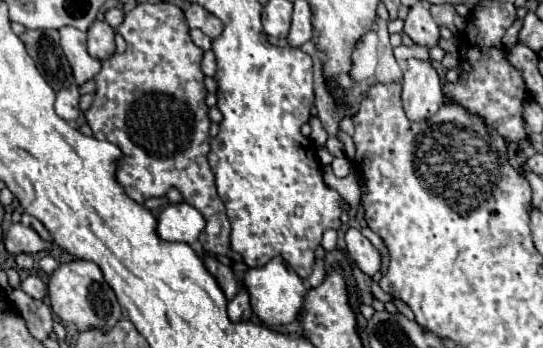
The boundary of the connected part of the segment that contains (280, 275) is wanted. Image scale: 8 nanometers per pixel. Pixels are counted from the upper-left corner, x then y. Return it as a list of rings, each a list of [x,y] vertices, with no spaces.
[[[280,256],[272,258],[262,268],[248,270],[248,274],[244,278],[244,284],[246,284],[246,290],[250,292],[252,310],[264,324],[268,324],[268,326],[284,326],[284,324],[290,324],[290,322],[298,320],[298,316],[302,314],[304,296],[306,296],[304,282]]]

